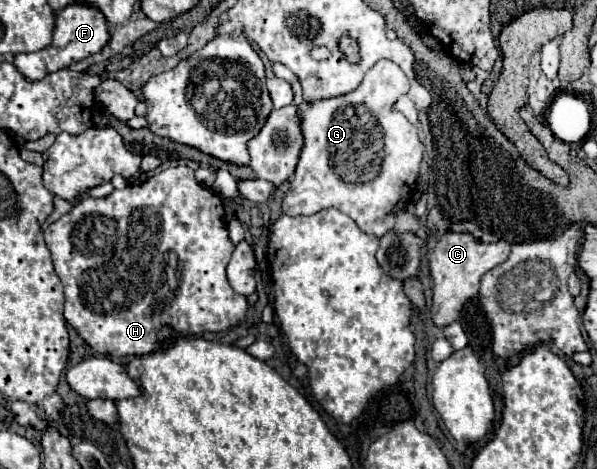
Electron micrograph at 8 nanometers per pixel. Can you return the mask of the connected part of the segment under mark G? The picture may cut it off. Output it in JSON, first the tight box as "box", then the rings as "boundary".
{"box":[282,60,422,238],"boundary":[[[380,60],[374,68],[366,72],[362,84],[342,98],[328,98],[322,102],[310,104],[302,110],[302,132],[304,132],[304,148],[290,182],[290,192],[284,198],[282,210],[284,214],[316,214],[322,208],[338,208],[348,214],[362,232],[374,234],[382,238],[386,230],[394,228],[396,214],[400,208],[404,210],[410,194],[416,186],[418,168],[422,160],[422,142],[418,138],[418,128],[412,126],[400,112],[392,110],[398,96],[406,94],[410,82],[398,64],[390,60]]]}

